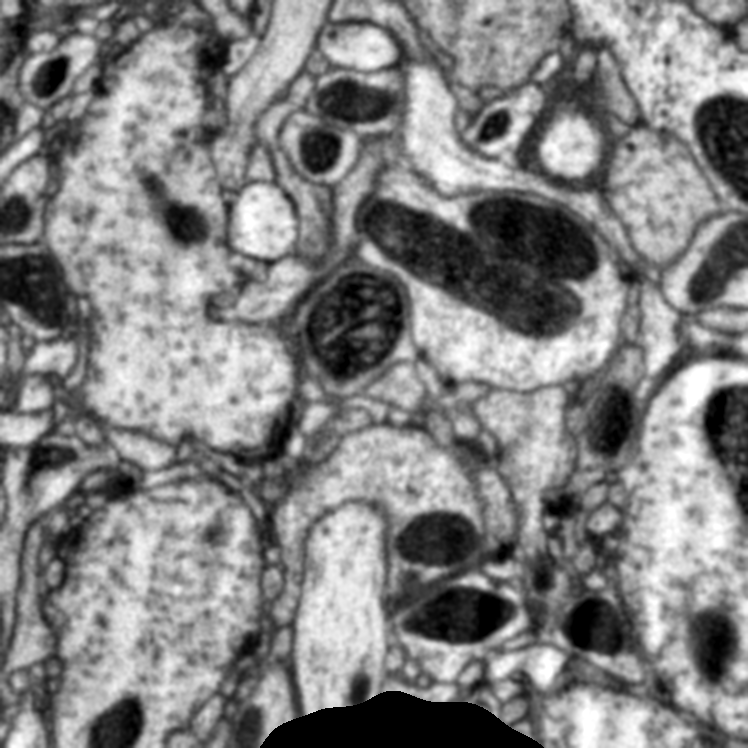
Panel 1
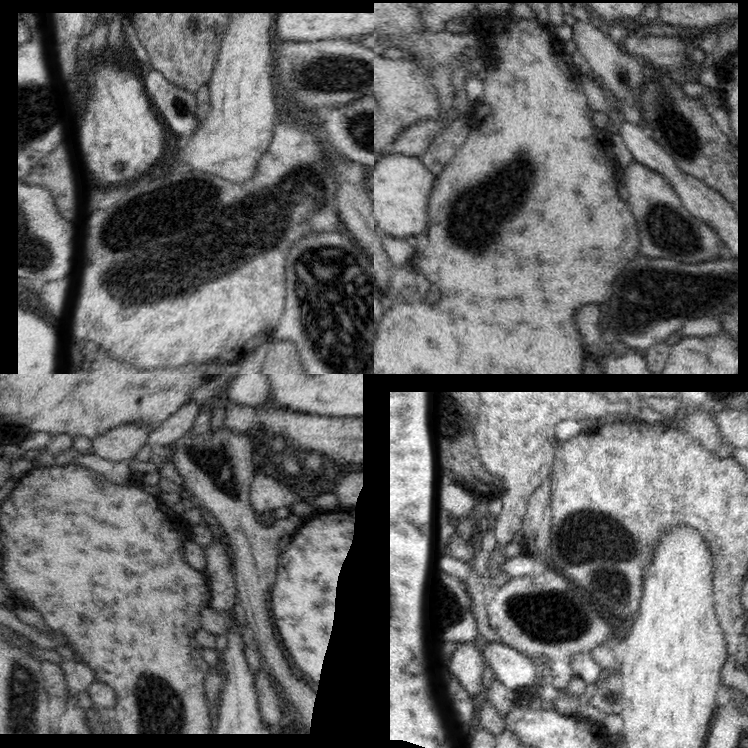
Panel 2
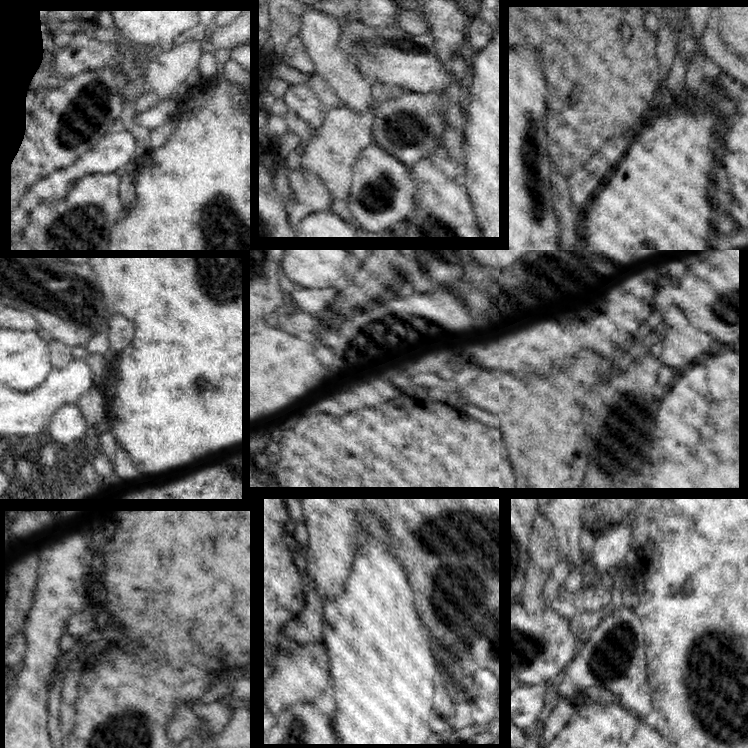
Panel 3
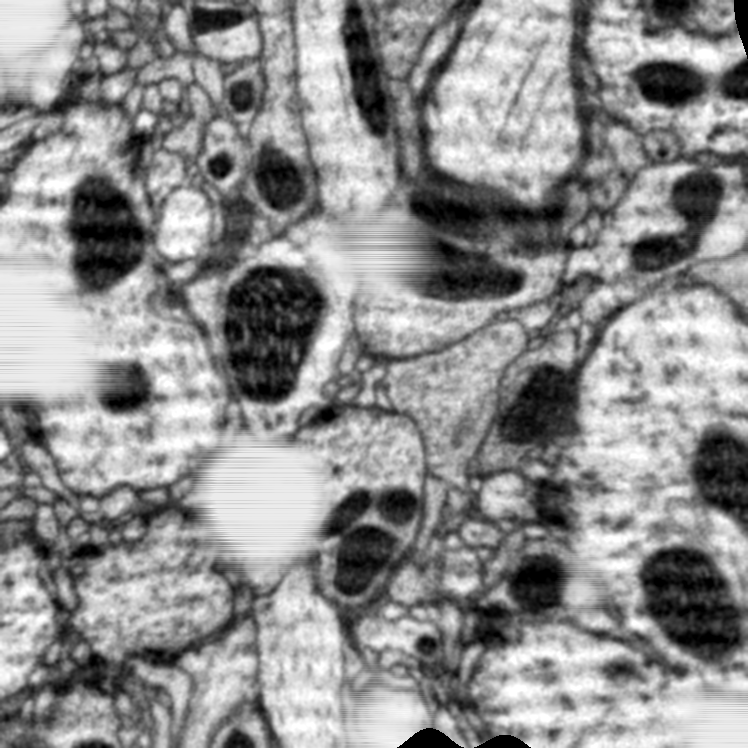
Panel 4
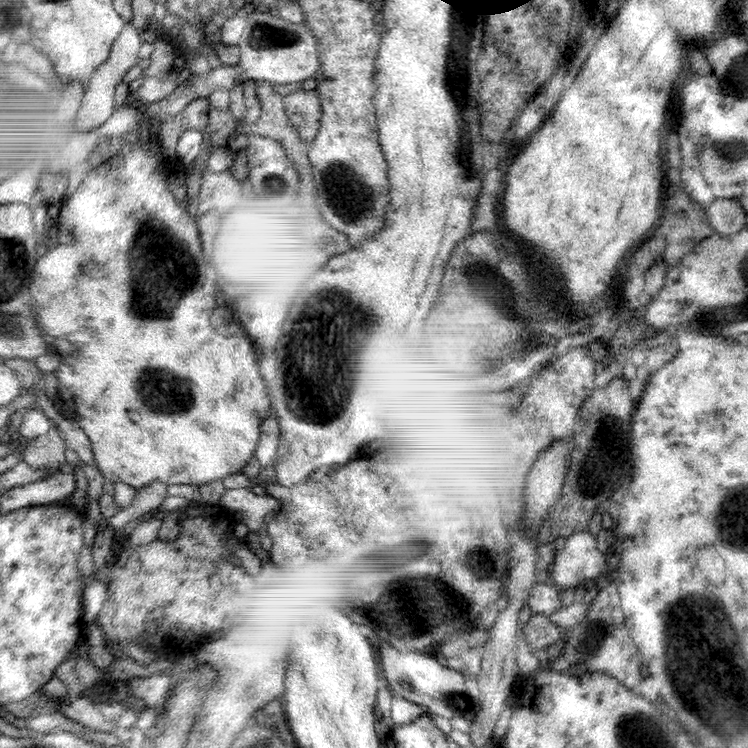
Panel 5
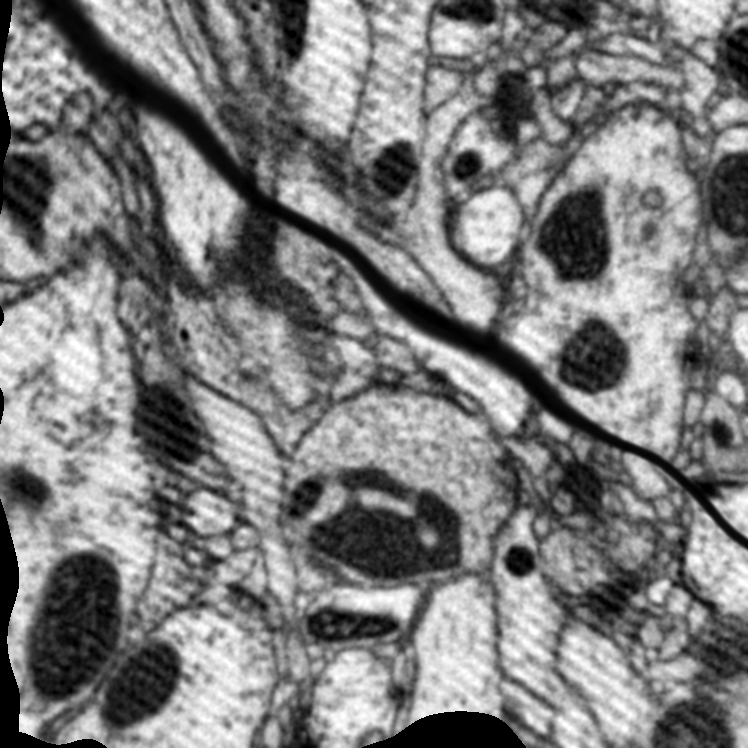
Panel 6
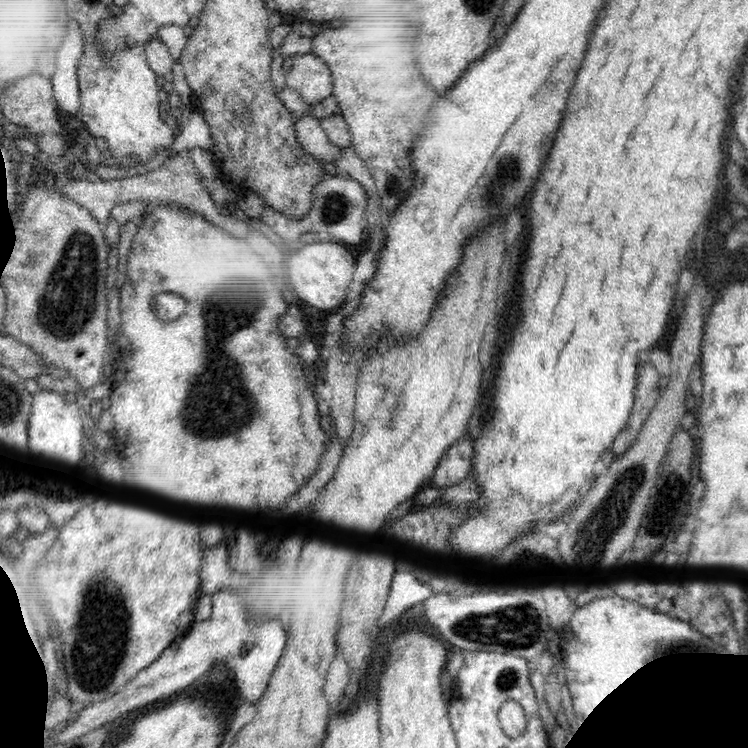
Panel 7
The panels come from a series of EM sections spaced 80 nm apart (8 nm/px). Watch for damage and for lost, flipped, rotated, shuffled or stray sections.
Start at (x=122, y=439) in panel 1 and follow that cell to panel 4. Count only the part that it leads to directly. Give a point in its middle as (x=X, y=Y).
(x=117, y=503)

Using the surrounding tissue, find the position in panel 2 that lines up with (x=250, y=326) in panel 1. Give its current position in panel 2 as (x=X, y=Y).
(x=406, y=307)

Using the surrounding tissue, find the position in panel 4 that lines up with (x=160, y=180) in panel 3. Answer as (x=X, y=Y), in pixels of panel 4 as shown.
(x=34, y=166)

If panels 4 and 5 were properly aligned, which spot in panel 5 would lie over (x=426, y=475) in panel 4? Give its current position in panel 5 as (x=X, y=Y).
(x=505, y=532)

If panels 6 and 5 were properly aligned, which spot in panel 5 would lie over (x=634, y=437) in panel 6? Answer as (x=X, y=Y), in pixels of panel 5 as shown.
(x=133, y=464)

